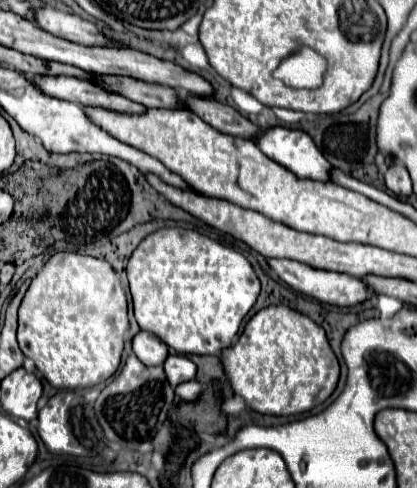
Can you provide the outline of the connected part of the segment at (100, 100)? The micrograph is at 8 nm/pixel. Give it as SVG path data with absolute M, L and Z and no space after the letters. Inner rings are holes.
M37 77L35 85L55 97L55 99L63 99L63 101L71 101L71 103L79 103L83 107L101 107L101 109L113 109L115 113L127 113L127 115L139 115L145 113L145 107L135 103L135 101L127 101L127 97L115 97L115 93L103 93L103 89L95 89L95 85L75 79L75 77Z

